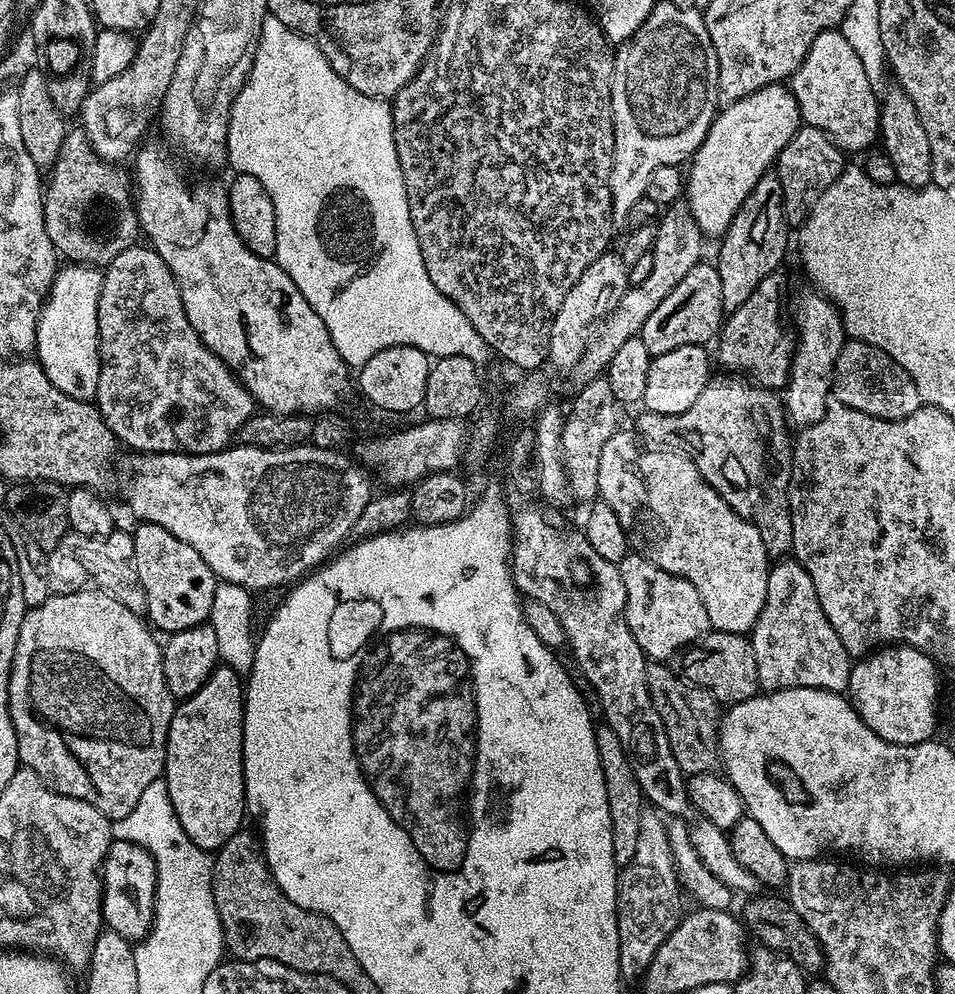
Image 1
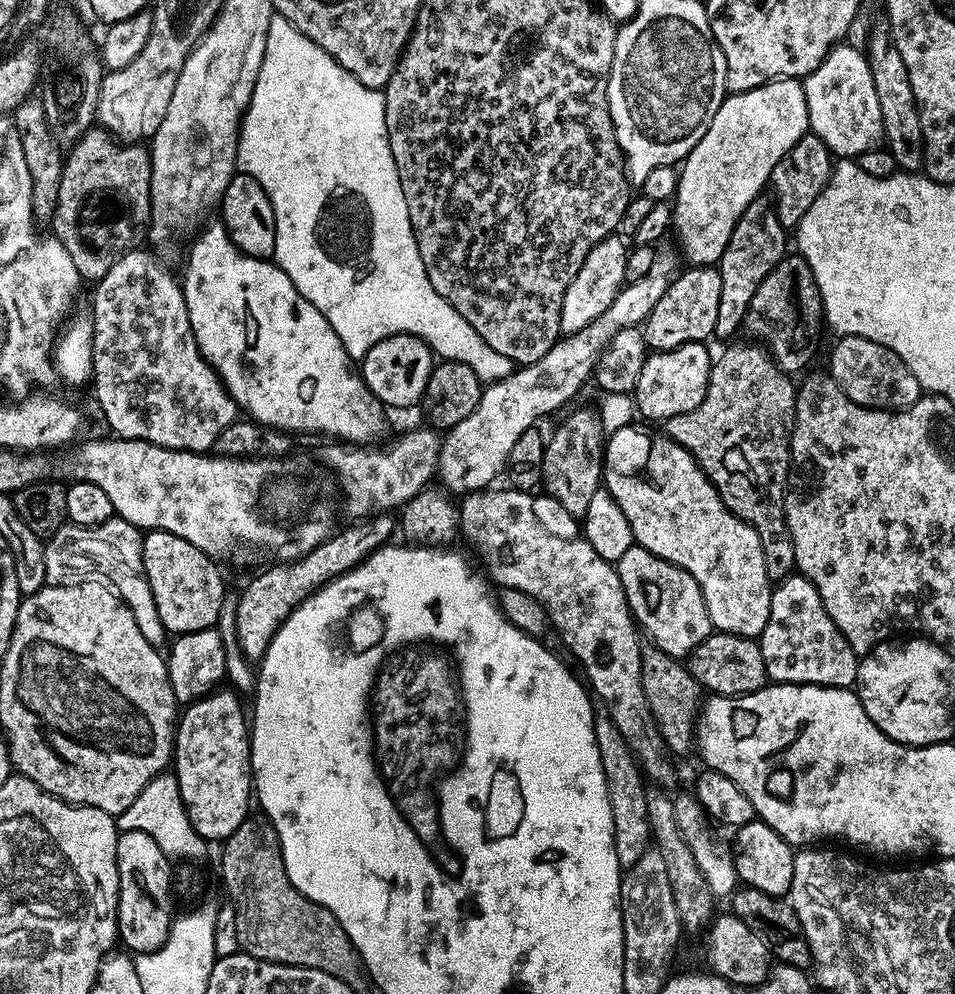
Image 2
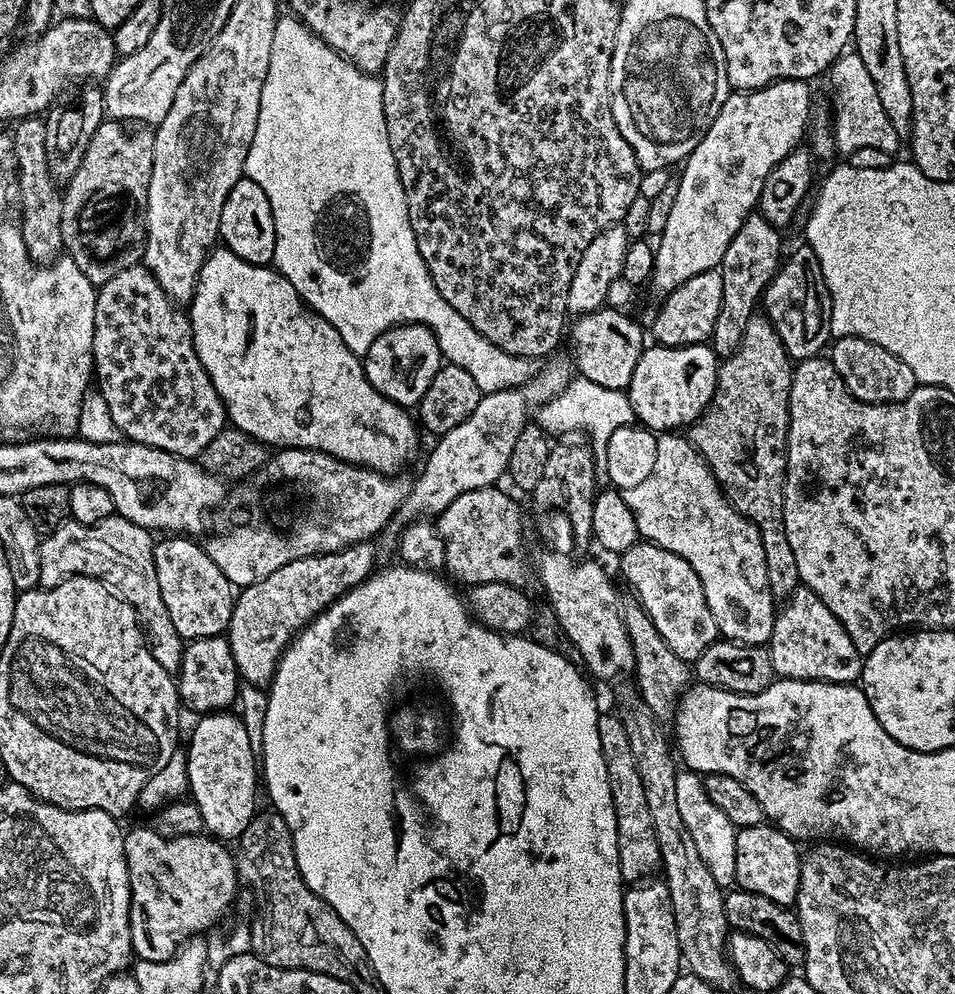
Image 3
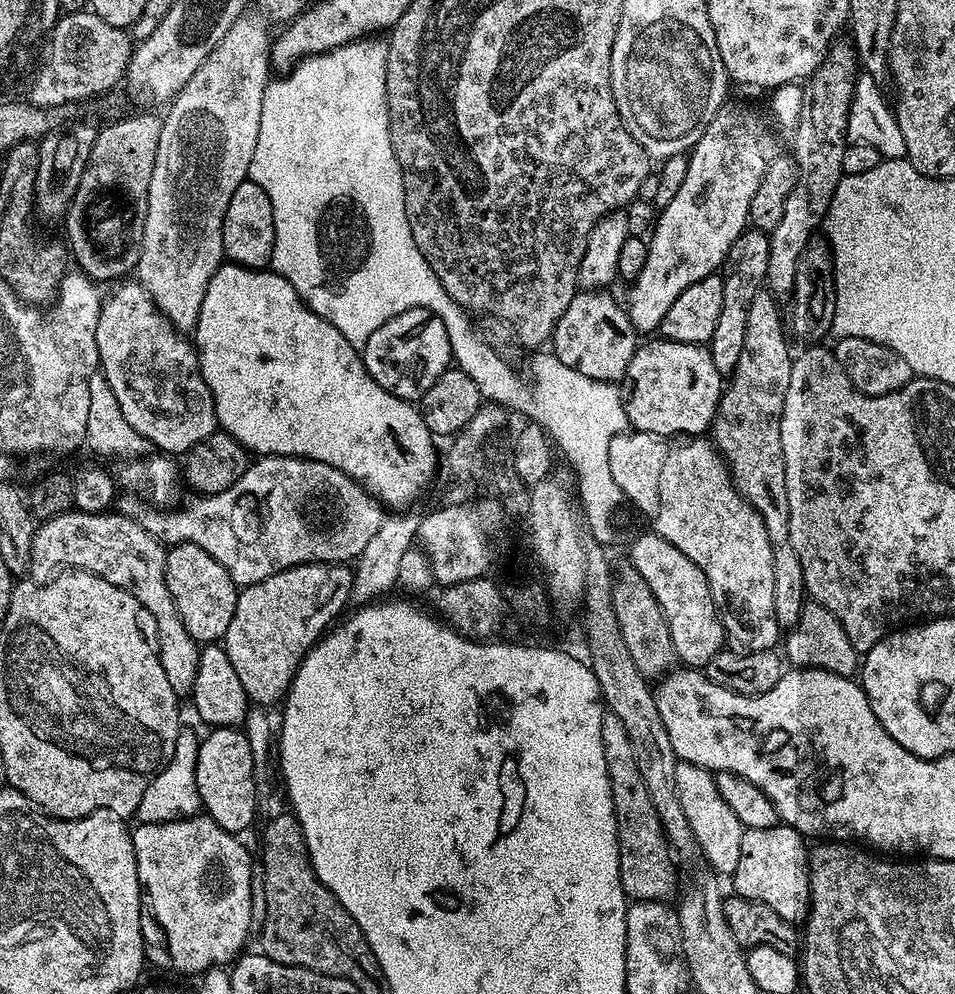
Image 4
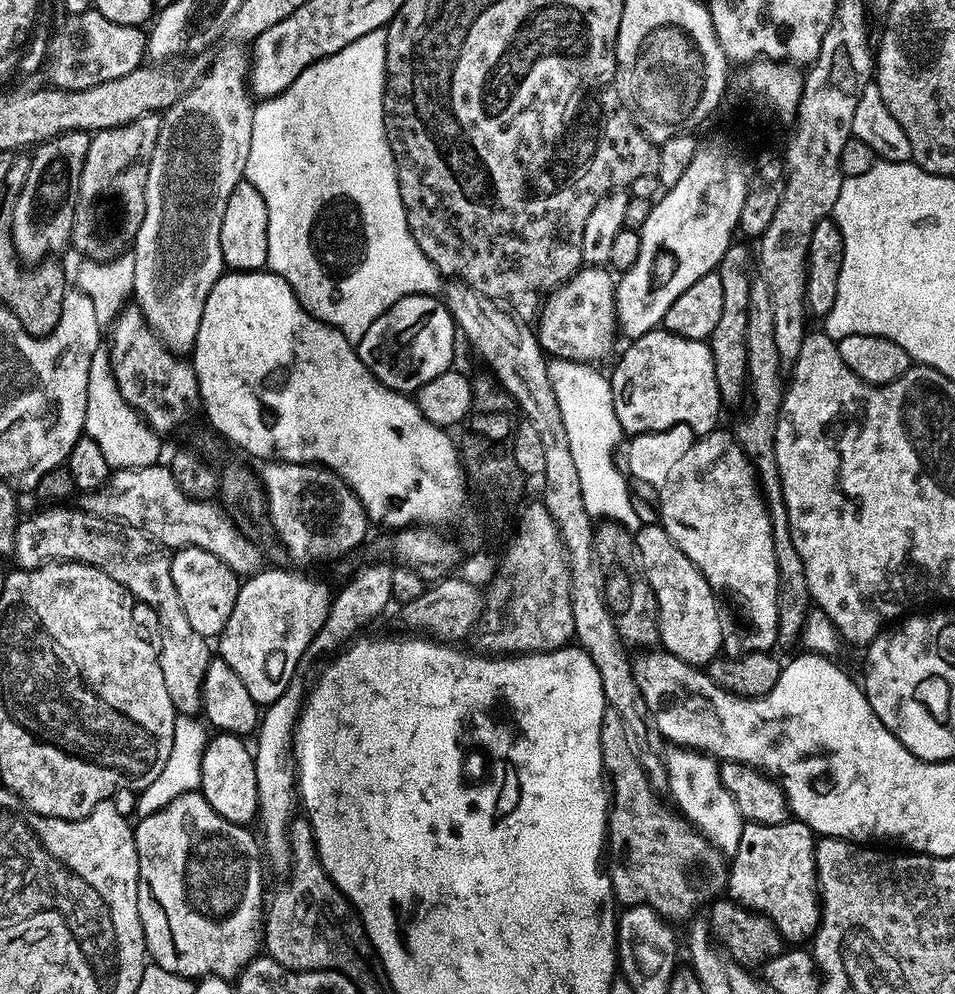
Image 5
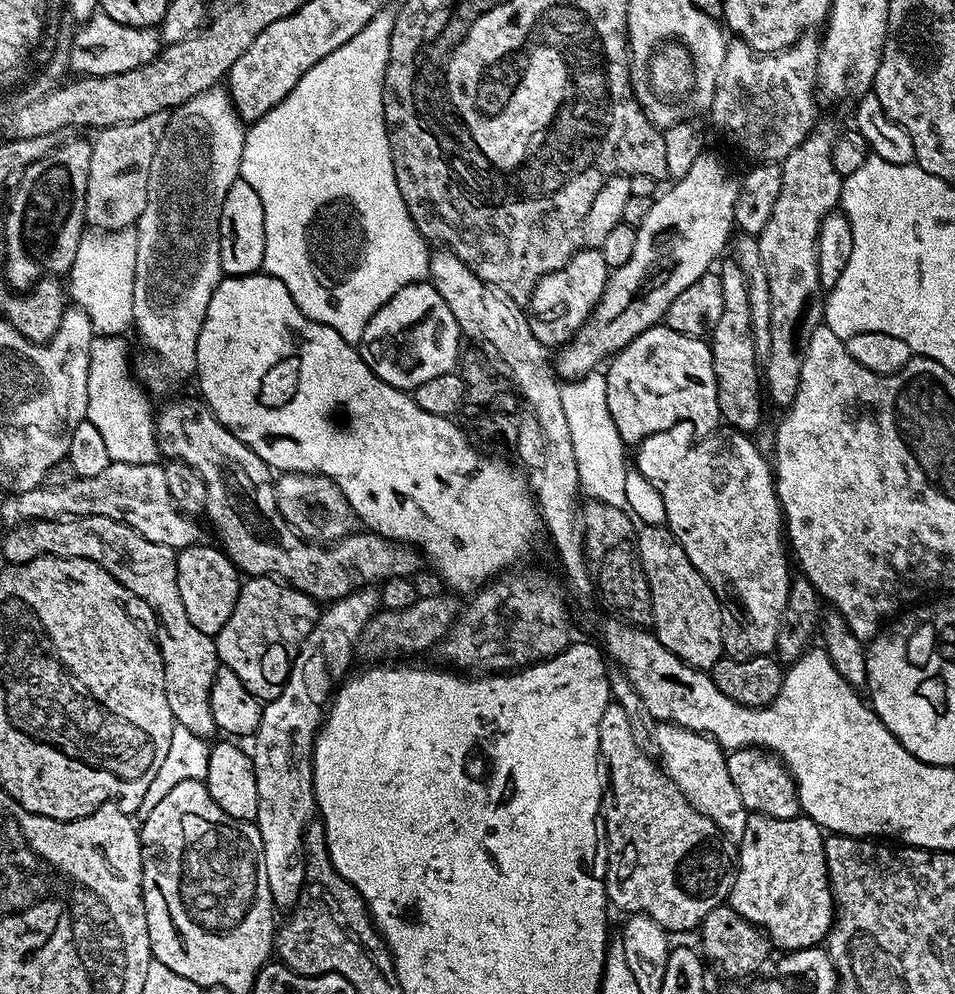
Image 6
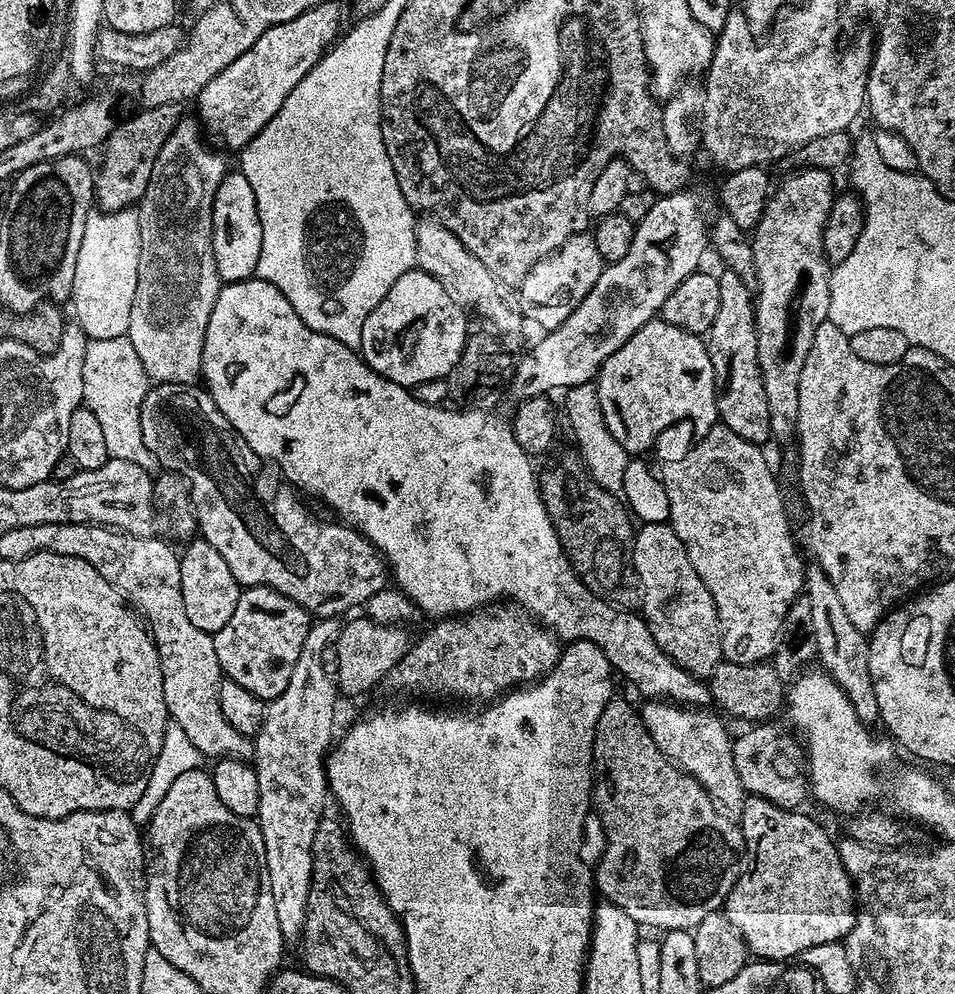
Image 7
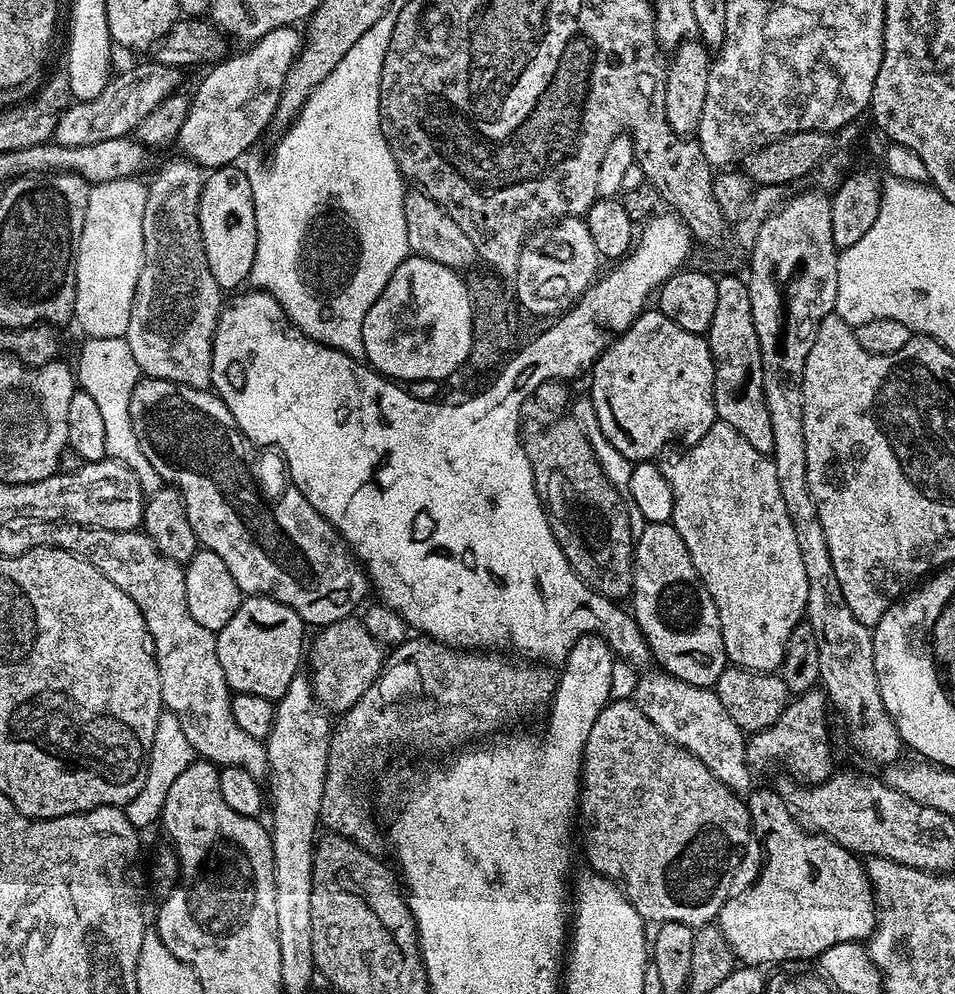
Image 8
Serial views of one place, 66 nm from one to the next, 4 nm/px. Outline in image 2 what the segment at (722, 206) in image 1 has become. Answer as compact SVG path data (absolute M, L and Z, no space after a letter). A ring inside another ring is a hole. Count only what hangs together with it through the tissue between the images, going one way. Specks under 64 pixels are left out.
M799 79L771 80L754 90L725 95L718 106L718 114L714 114L714 122L710 122L706 134L702 134L702 142L698 142L694 150L690 150L690 154L678 168L680 181L674 197L672 222L674 236L676 232L677 238L680 239L679 247L682 249L683 259L685 256L689 265L719 265L726 250L726 242L730 242L730 234L734 234L734 226L738 226L746 206L761 199L763 192L760 191L763 188L765 191L766 185L771 181L774 166L782 162L794 142L809 135L809 132L806 94Z

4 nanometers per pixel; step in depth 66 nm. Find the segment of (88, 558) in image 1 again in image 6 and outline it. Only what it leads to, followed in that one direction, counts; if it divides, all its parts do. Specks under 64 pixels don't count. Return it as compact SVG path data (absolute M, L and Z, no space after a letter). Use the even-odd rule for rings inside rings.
M73 516L71 518L61 518L58 520L27 520L25 524L17 524L7 529L8 533L4 536L4 556L8 564L25 564L39 556L65 556L66 558L82 558L94 562L98 566L102 566L102 570L106 570L115 578L124 589L125 593L137 596L140 600L145 600L152 607L154 615L160 619L160 636L158 635L158 647L160 649L160 657L164 663L164 681L166 682L166 702L170 702L170 710L173 712L173 718L176 724L186 726L186 730L193 731L194 734L205 738L212 738L217 735L218 729L214 722L214 714L210 714L210 686L214 682L214 674L218 667L216 659L216 642L215 639L206 634L202 634L202 630L198 630L198 626L194 626L194 622L190 622L190 617L186 615L186 606L182 606L182 594L178 594L178 574L176 573L176 552L170 546L158 546L158 542L150 542L146 538L142 538L142 534L138 534L130 526L126 526L121 520L114 518L102 518L101 516Z

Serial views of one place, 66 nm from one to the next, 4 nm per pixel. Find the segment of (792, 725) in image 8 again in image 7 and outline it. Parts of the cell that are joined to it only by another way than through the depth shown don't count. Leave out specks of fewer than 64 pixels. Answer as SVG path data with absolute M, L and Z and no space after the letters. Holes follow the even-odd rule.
M760 722L748 726L744 733L732 741L734 770L742 778L742 786L749 796L766 798L779 808L800 810L804 799L810 796L810 781L806 771L806 749L791 731L779 728L776 722Z

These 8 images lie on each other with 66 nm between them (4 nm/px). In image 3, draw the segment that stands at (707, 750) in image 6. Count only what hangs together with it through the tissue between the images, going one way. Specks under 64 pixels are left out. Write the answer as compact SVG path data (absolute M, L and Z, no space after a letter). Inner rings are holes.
M691 770L677 771L674 790L678 801L678 811L682 813L682 822L686 822L686 830L690 830L694 838L694 846L698 846L698 854L702 854L702 862L706 862L710 874L714 874L714 882L718 882L721 889L731 889L736 884L736 834L738 831L736 824L730 822L730 818L726 818L726 814L722 814L722 810L718 810L714 802L710 802L710 794L706 794L704 781L697 773Z

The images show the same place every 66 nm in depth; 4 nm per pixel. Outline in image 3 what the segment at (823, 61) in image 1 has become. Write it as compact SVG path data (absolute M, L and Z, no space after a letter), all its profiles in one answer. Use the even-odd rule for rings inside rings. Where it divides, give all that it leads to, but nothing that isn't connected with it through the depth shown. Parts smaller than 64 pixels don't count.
M848 50L840 55L829 67L826 79L830 87L836 88L832 92L830 123L837 153L866 150L866 146L874 146L874 150L899 153L902 138L897 135L894 126L890 126L890 118L886 118L886 110L882 110L882 102L874 91L874 82L856 51Z

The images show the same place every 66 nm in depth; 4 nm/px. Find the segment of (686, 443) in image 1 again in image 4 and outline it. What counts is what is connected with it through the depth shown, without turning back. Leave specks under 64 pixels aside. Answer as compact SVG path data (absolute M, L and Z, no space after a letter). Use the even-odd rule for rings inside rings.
M767 287L760 288L758 294L754 294L746 317L746 339L742 345L742 354L723 385L712 419L710 439L717 452L724 457L728 475L732 478L733 486L740 491L740 497L758 513L766 526L766 534L770 538L770 554L774 560L774 618L780 629L787 630L796 623L796 618L806 603L806 589L798 550L794 550L790 542L790 502L786 498L786 466L782 458L782 406L786 390L790 390L794 352L788 349L790 336L786 331L786 320L782 308L780 312L776 303L777 297Z

